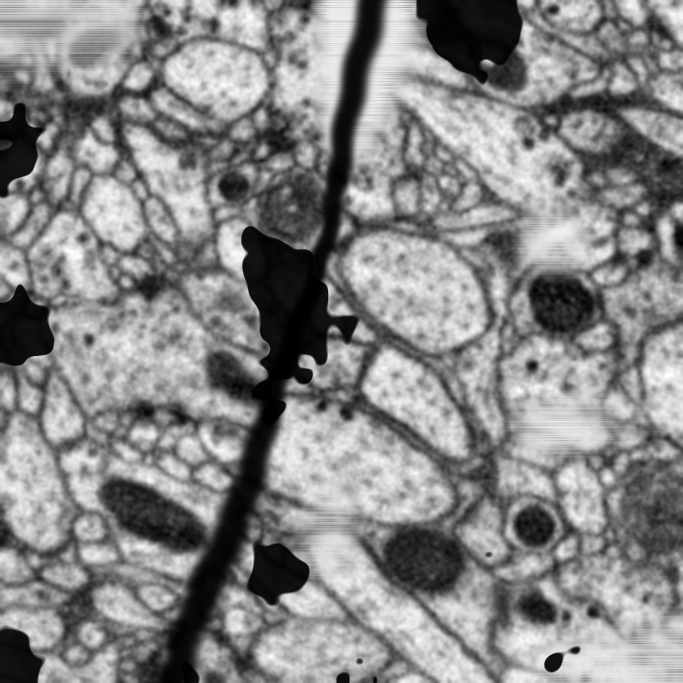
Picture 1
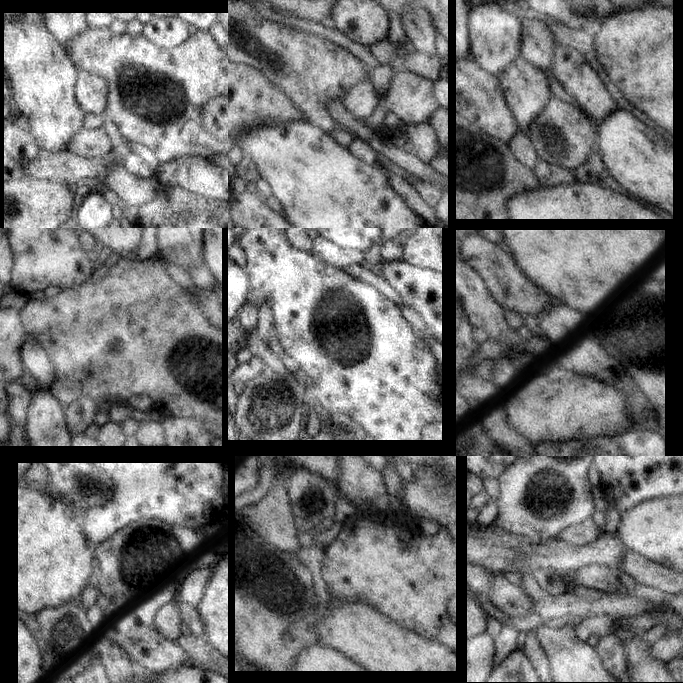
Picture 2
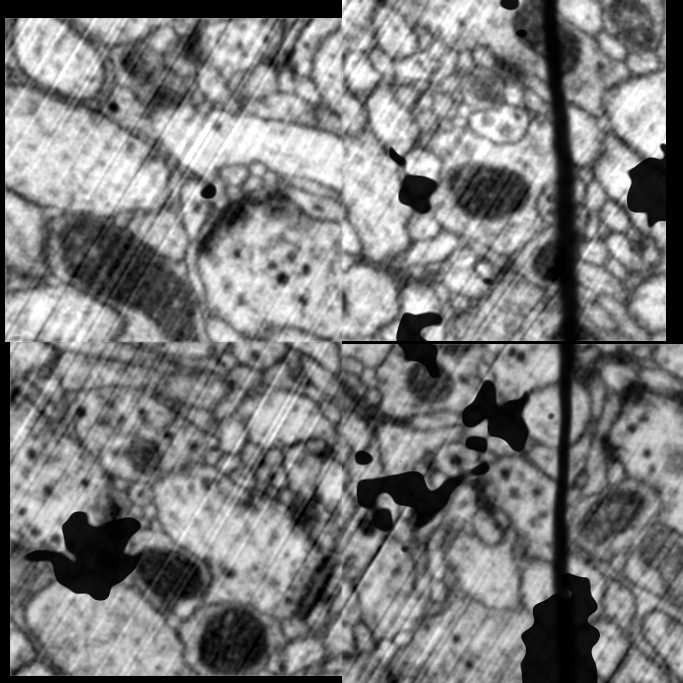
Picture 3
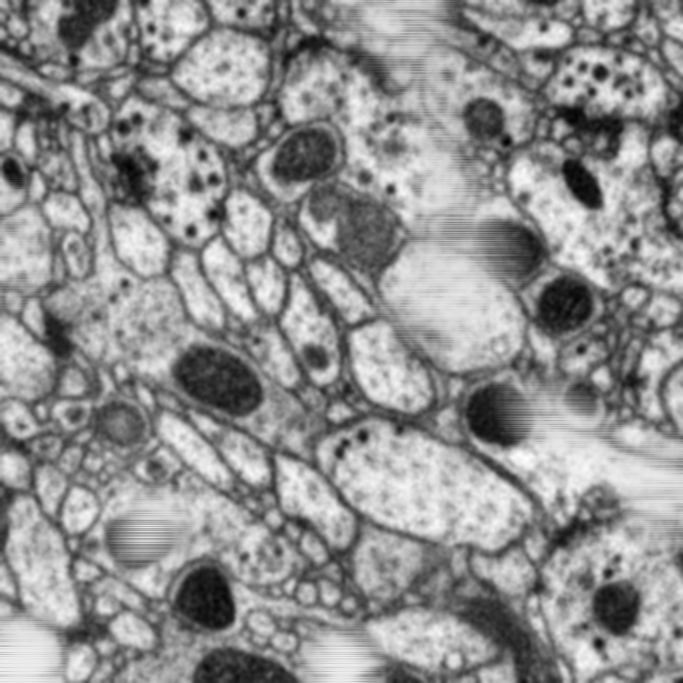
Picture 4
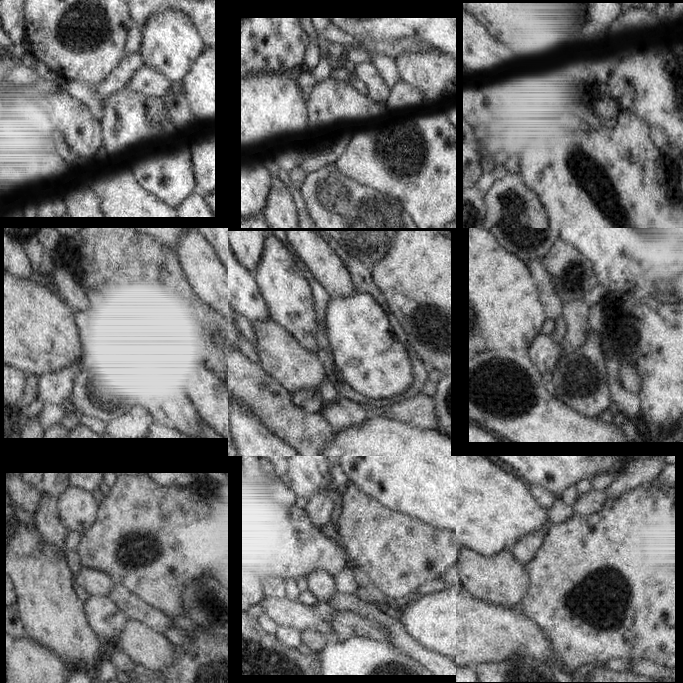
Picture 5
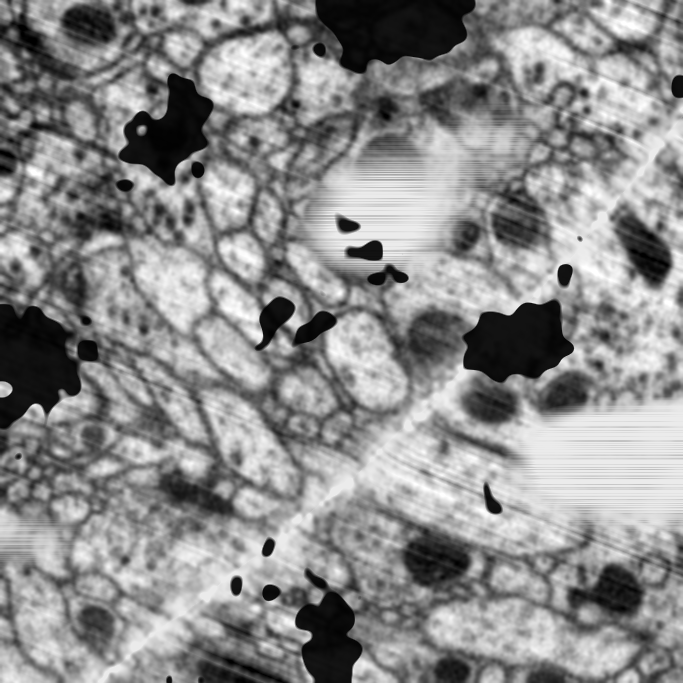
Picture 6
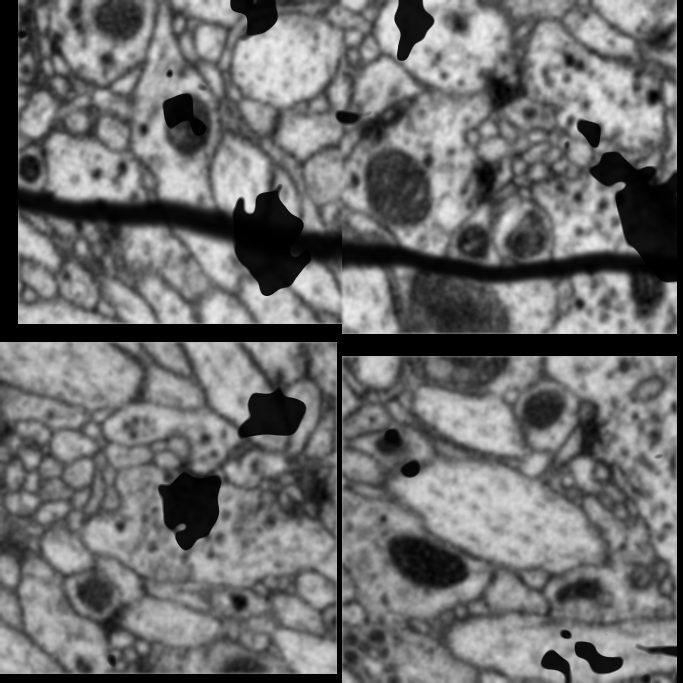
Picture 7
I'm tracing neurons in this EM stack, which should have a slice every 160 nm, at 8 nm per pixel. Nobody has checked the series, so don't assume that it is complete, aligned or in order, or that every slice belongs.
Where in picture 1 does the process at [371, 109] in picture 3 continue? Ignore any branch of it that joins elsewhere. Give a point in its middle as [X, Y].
[65, 423]

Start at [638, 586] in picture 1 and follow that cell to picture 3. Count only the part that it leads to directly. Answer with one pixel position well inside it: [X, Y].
[266, 267]

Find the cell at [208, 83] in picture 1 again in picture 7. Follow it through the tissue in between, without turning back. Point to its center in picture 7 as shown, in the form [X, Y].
[278, 60]

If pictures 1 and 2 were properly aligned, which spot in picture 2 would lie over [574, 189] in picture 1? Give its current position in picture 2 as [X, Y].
[368, 206]

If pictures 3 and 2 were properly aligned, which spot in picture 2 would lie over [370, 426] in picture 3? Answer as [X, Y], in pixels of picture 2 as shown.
[485, 538]

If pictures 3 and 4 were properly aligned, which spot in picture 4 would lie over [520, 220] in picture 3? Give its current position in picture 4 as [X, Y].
[170, 562]

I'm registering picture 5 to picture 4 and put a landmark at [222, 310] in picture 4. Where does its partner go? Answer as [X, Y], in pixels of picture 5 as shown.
[216, 260]

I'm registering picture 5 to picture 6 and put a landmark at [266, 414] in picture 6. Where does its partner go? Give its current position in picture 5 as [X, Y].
[264, 396]

